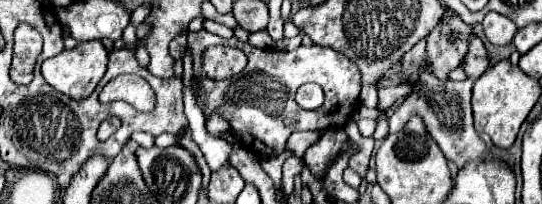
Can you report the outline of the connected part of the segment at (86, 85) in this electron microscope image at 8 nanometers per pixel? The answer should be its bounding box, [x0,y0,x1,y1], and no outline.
[41,41,109,99]

